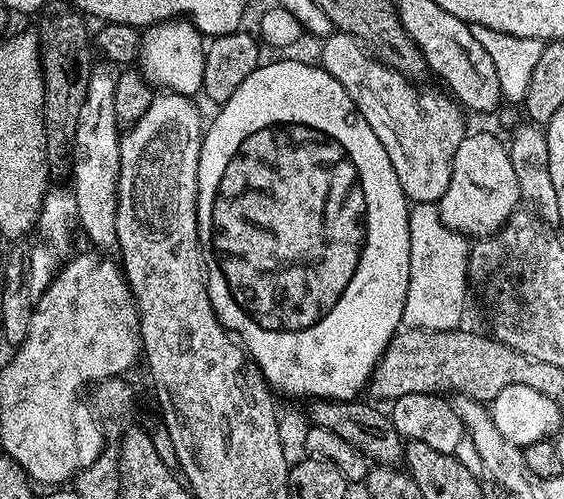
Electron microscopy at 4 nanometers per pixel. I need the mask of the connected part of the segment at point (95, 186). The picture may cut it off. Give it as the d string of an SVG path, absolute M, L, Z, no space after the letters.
M91 71L86 82L86 93L84 94L84 106L80 106L80 118L76 122L76 134L74 135L74 143L72 145L72 157L74 156L74 184L72 183L72 191L76 198L76 210L78 211L77 223L86 231L86 236L91 240L93 247L98 250L106 250L102 248L117 249L118 238L116 236L116 202L118 201L118 178L120 176L120 125L118 115L116 114L116 102L114 101L114 81L113 75L109 76L106 72Z

